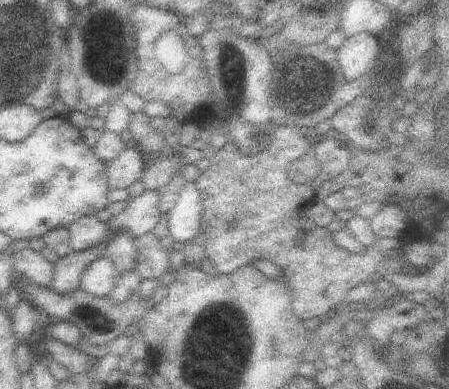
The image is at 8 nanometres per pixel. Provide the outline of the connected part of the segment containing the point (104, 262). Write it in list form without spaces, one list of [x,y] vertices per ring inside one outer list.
[[[103,255],[93,260],[81,276],[79,288],[95,297],[105,297],[111,293],[118,278],[113,262]]]

